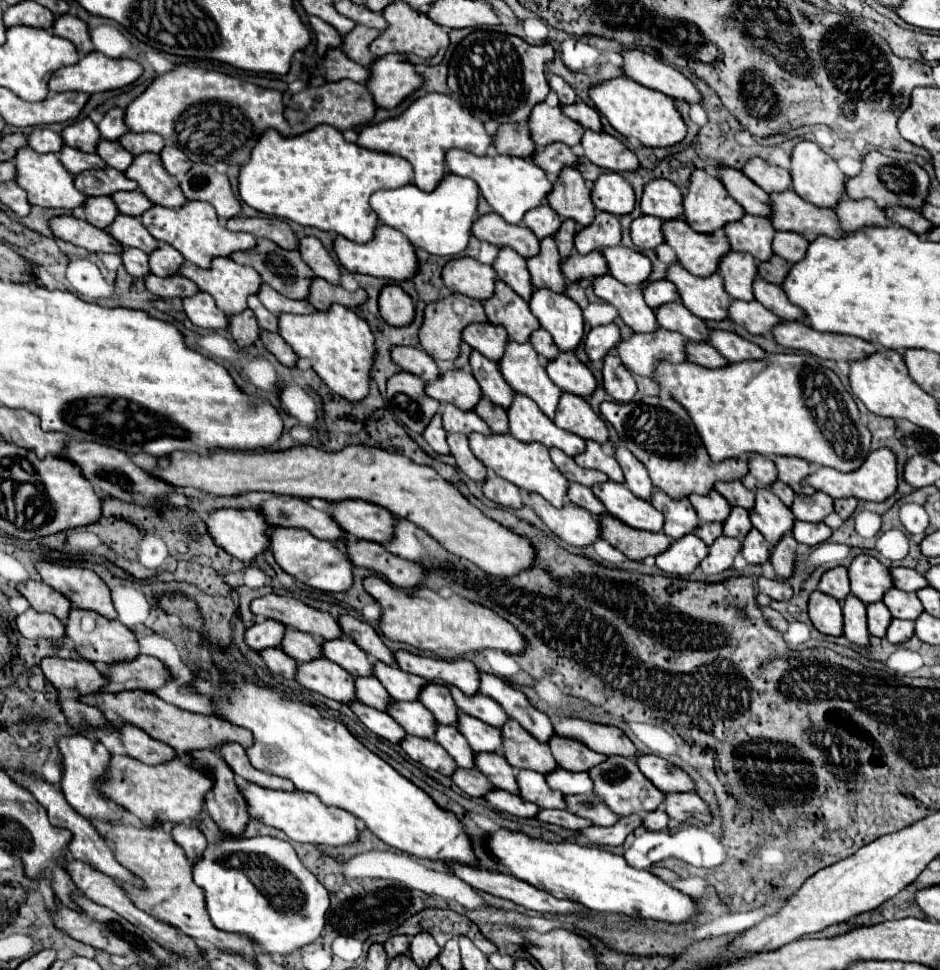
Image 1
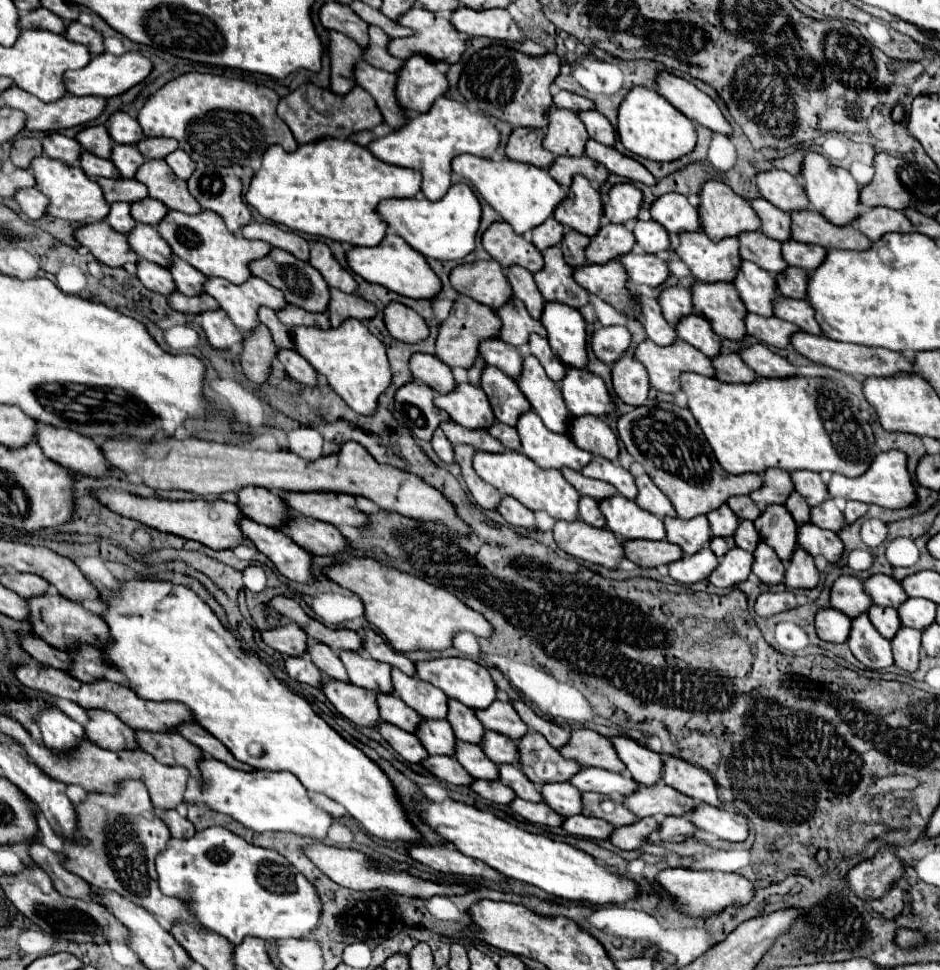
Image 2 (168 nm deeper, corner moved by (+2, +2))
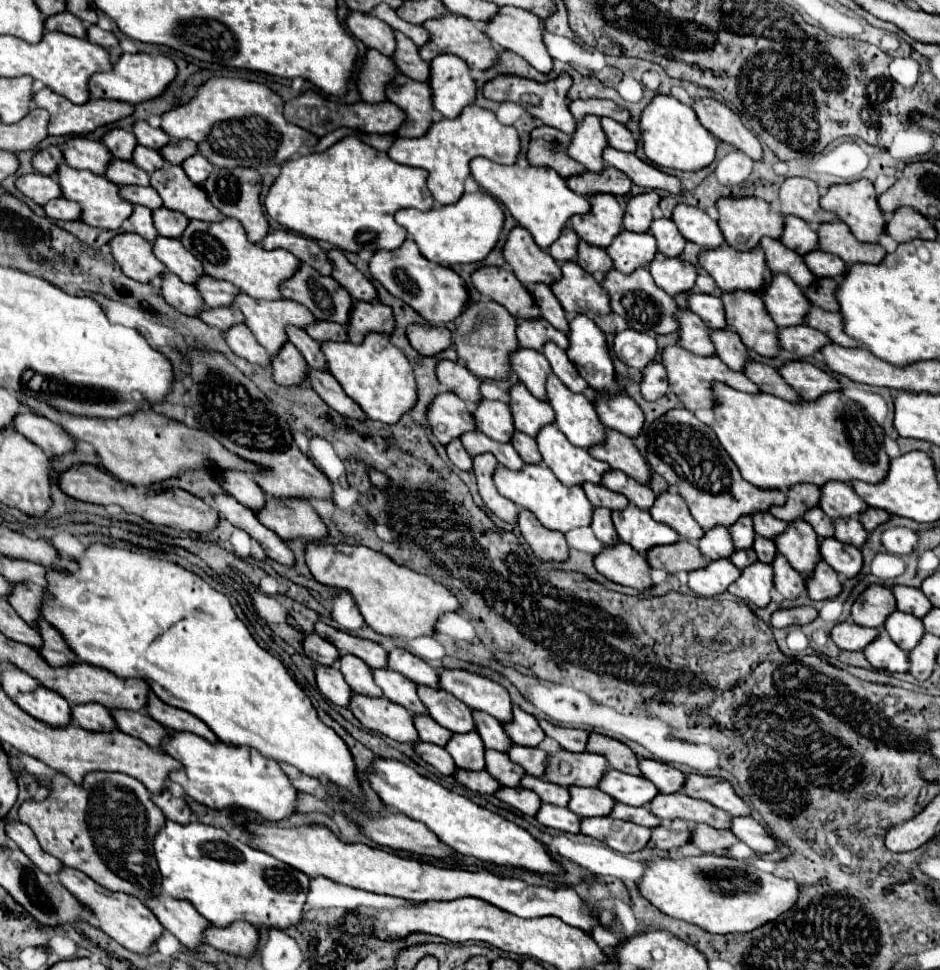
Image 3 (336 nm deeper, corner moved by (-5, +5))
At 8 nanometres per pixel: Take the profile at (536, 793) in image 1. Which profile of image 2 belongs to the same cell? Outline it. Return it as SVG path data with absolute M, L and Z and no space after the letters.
M549 783L549 785L543 785L541 793L543 793L543 801L549 803L551 809L561 813L563 817L581 813L581 793L579 789L573 789L573 785Z

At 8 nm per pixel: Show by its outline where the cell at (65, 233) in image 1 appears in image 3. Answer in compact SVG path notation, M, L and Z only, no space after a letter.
M118 232L110 242L110 252L120 270L138 282L150 282L164 272L164 264L152 254L152 244L132 232Z

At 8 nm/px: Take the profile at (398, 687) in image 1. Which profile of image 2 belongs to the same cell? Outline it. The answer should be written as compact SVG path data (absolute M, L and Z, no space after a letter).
M399 669L391 673L395 695L413 707L425 719L447 719L447 697L441 689L429 685L419 677L409 677Z

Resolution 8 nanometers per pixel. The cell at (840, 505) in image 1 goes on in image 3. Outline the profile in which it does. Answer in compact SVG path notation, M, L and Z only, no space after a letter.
M866 508L866 510L860 512L860 516L858 516L858 520L862 522L862 526L864 526L866 530L874 530L878 524L886 522L888 518L890 518L890 514L884 512L884 510L878 510L878 508Z

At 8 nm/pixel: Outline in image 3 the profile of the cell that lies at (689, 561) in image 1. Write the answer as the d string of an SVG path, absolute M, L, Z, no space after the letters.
M708 560L704 568L688 572L688 588L698 596L718 596L740 576L740 570L728 560Z

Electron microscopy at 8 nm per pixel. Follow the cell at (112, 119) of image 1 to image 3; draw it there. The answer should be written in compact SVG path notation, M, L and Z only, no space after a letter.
M138 120L134 126L132 126L132 134L136 136L138 144L146 146L146 148L154 148L158 150L160 146L166 146L168 144L168 134L164 134L164 130L160 128L152 128L148 122L144 120Z

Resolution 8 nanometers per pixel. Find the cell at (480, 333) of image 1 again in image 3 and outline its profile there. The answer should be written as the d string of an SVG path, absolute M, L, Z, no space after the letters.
M518 348L510 352L510 366L512 366L512 372L518 374L522 384L536 398L546 400L544 380L552 370L548 370L548 360L542 356L542 352L536 352L530 348Z

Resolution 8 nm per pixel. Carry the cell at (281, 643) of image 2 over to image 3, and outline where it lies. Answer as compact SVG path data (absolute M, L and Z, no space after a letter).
M316 632L304 634L302 648L308 658L312 658L316 664L322 664L322 666L332 666L336 662L336 658L340 656L336 646L332 646L324 638L320 638Z

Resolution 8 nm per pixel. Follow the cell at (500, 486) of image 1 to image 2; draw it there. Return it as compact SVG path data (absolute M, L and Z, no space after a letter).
M503 497L501 505L497 509L503 519L515 527L523 527L523 529L537 529L535 525L535 517L533 511L529 511L525 505L521 505L519 501L513 501L513 497Z

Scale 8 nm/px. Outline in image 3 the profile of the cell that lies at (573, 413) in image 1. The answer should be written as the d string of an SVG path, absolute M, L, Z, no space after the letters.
M606 428L606 440L602 440L596 446L588 448L588 454L592 458L604 460L610 464L610 468L622 470L624 474L630 474L638 482L648 484L650 480L650 470L638 448L634 446L632 438L620 434L618 430Z

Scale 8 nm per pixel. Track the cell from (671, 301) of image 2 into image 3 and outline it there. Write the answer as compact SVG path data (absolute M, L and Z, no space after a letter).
M688 292L688 308L700 316L700 320L708 326L708 328L726 328L726 320L724 320L724 308L722 308L722 300L718 296L712 294L696 294L696 292Z

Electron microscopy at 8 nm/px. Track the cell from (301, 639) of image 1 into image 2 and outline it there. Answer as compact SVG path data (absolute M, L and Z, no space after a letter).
M311 641L307 653L309 653L311 661L321 669L321 673L325 673L325 675L331 677L331 679L349 683L349 677L347 677L347 673L345 673L343 661L339 659L339 655L337 655L333 649L329 649L329 647L323 645L323 643Z

